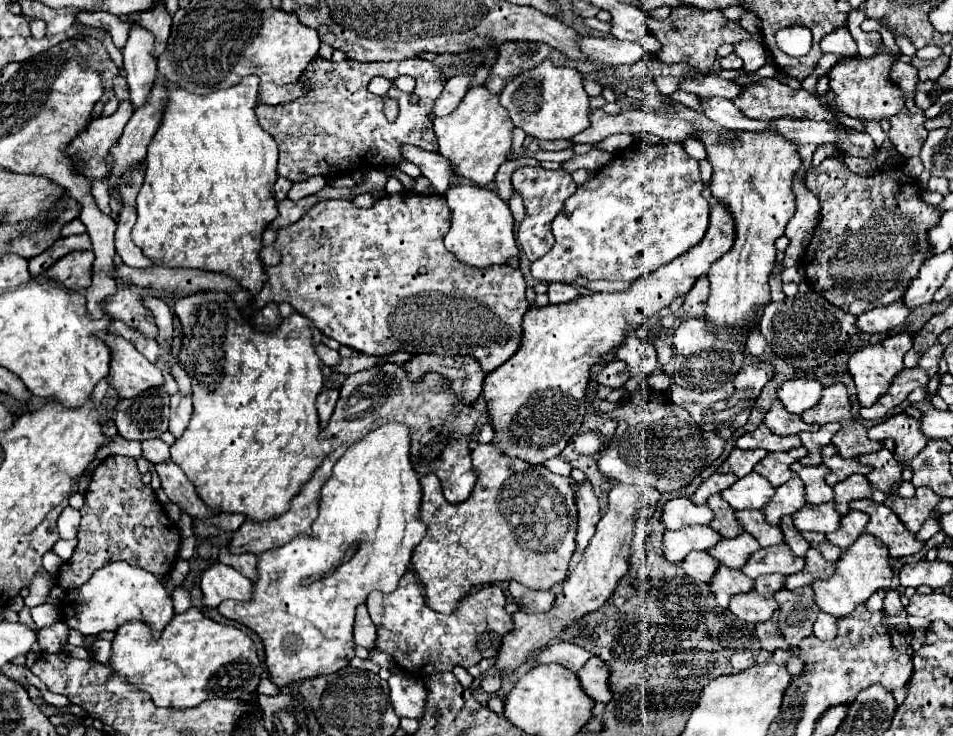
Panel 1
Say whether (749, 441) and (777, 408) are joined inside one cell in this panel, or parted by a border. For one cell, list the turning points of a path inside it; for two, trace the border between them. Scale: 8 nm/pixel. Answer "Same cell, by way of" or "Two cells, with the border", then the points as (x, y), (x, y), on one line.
Two cells, with the border (764, 423), (767, 425), (767, 428), (771, 430), (771, 432), (777, 433), (779, 436), (788, 436), (793, 434), (799, 435)

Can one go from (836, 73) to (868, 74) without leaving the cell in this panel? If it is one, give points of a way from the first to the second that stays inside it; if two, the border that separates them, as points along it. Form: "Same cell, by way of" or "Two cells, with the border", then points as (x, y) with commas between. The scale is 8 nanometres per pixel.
Same cell, by way of (847, 74)

